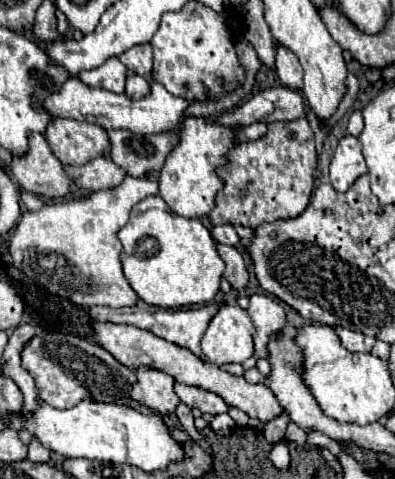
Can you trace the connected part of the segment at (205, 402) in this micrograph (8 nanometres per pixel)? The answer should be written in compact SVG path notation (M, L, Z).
M176 382L174 390L186 406L198 408L204 414L216 416L216 414L228 412L228 404L220 396L216 396L208 390L202 390L202 388L196 388L196 386L186 386L186 384L180 384L180 382Z

